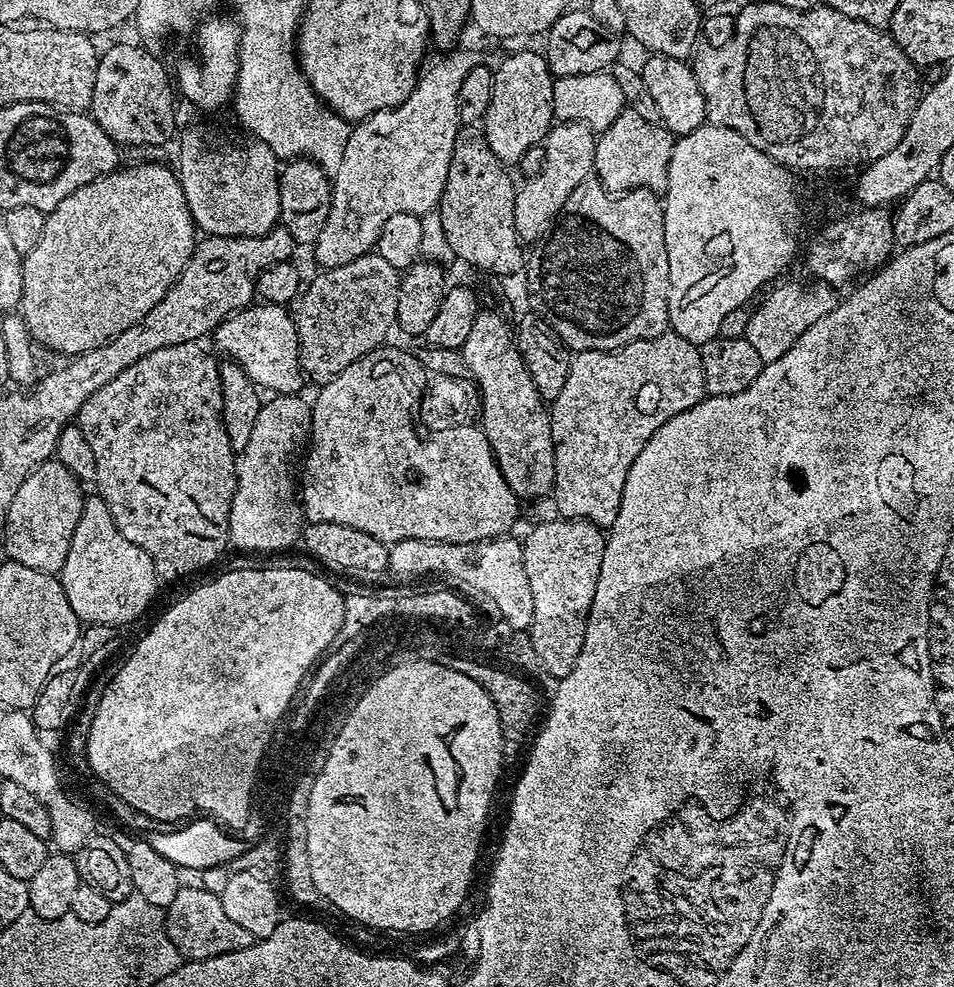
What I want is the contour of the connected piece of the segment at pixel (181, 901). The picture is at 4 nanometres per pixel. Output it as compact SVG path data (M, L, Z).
M181 886L174 902L170 902L170 906L163 911L166 934L185 961L218 958L218 954L234 954L234 950L246 950L246 946L254 942L250 930L245 930L240 923L228 917L219 895L204 887Z

